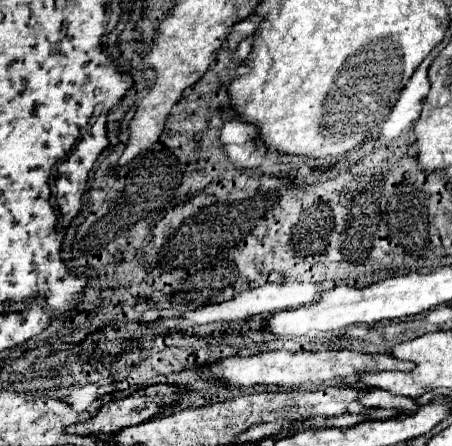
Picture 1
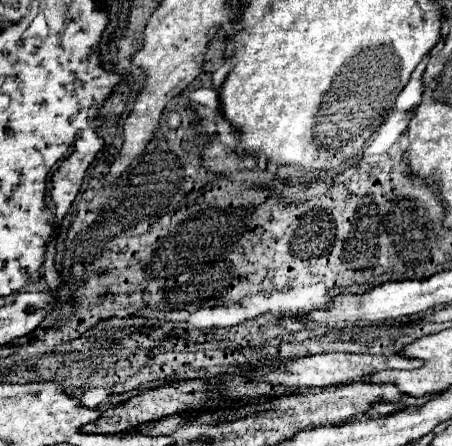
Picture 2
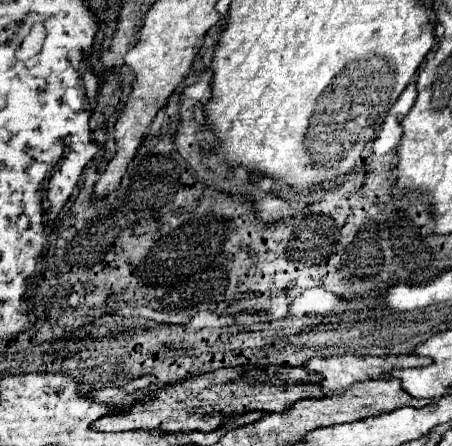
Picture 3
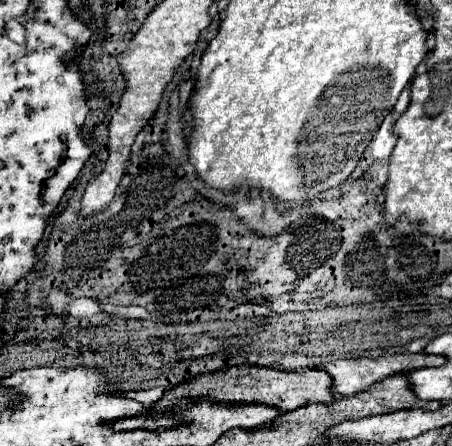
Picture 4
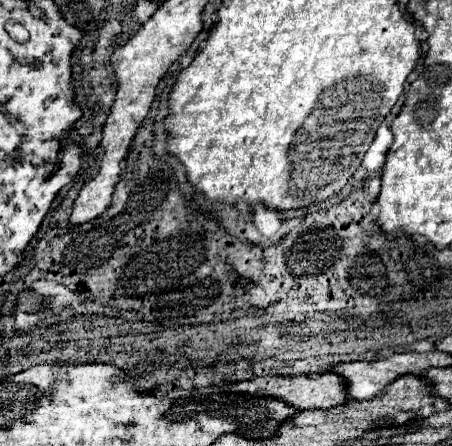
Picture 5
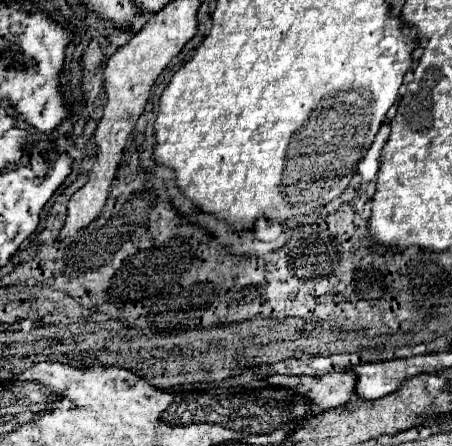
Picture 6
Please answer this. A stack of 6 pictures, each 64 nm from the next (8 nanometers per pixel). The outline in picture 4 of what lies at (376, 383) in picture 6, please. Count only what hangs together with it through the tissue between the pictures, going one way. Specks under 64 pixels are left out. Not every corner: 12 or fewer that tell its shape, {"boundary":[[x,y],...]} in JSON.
{"boundary":[[358,358],[322,364],[332,392],[354,396],[392,376],[392,360]]}

